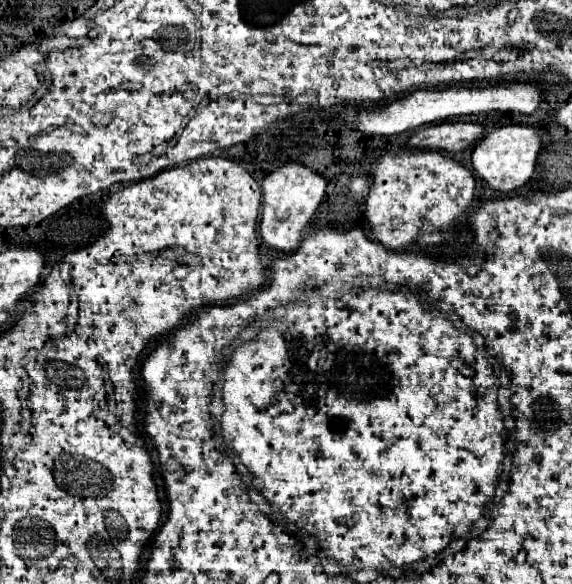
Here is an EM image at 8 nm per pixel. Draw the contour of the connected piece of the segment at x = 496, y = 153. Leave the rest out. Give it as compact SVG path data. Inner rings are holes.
M503 126L493 130L487 138L483 138L473 154L471 154L471 164L473 170L485 180L485 184L501 194L509 194L517 188L521 188L535 170L535 160L541 148L541 138L533 128L527 126Z

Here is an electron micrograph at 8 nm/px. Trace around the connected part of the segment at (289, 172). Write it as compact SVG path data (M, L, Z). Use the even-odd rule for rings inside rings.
M285 164L285 166L273 170L269 176L265 176L265 180L261 184L263 210L261 210L261 224L259 224L263 242L269 248L279 250L283 254L295 252L301 242L303 228L309 224L311 216L315 214L315 210L319 208L319 204L323 200L325 186L327 186L327 180L321 174L309 170L301 164Z

